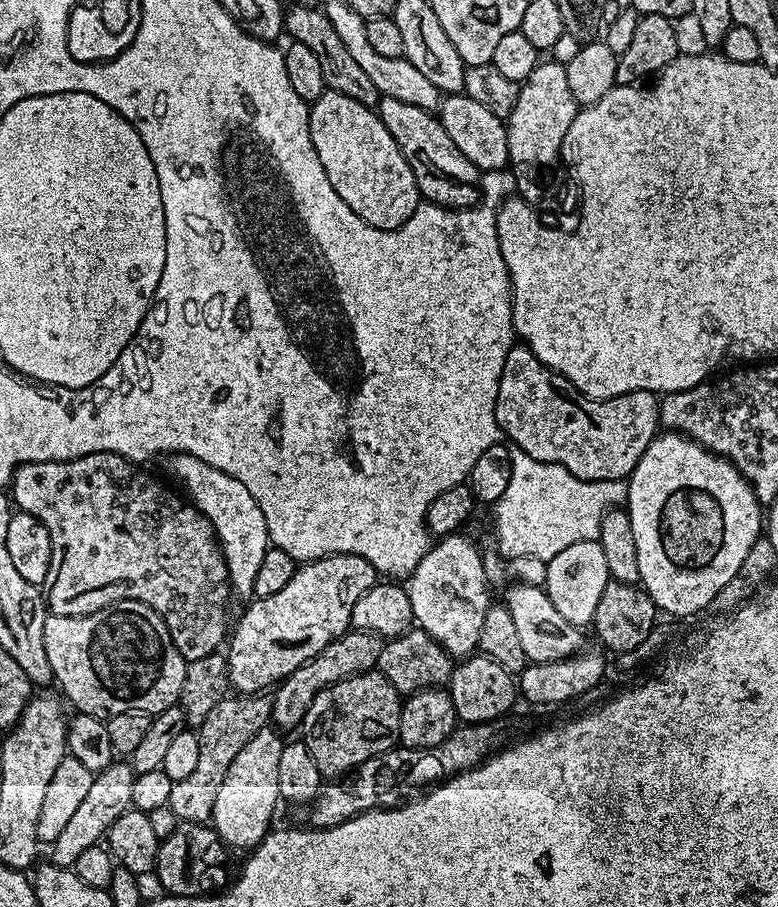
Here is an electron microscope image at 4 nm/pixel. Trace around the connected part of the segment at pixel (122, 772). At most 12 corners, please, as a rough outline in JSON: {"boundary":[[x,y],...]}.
{"boundary":[[113,762],[93,775],[86,799],[50,846],[71,869],[132,808],[137,773]]}

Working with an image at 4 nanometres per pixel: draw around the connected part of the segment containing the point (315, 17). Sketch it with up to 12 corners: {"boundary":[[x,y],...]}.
{"boundary":[[319,7],[284,13],[284,32],[322,65],[325,89],[370,109],[380,92]]}

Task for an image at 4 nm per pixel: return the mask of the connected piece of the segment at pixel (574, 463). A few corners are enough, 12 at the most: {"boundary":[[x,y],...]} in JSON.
{"boundary":[[523,342],[496,422],[523,455],[623,480],[658,435],[657,393],[592,400]]}

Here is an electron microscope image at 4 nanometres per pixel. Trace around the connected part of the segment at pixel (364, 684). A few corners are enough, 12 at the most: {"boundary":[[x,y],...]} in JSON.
{"boundary":[[382,673],[316,695],[302,739],[321,767],[397,747],[401,693]]}

